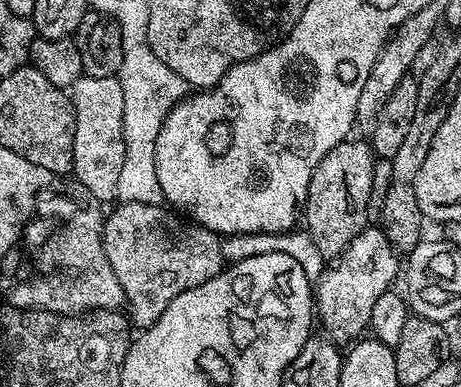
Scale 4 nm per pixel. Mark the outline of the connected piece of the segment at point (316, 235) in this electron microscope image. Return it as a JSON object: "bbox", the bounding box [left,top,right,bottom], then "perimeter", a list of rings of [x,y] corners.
{"bbox":[303,139,375,259],"perimeter":[[[346,139],[323,159],[315,167],[311,175],[311,183],[307,191],[307,199],[303,210],[303,225],[309,234],[309,238],[319,247],[319,255],[327,259],[338,257],[369,225],[367,217],[367,205],[370,194],[372,193],[372,171],[375,160],[375,154],[371,148],[370,142],[353,141]]]}

